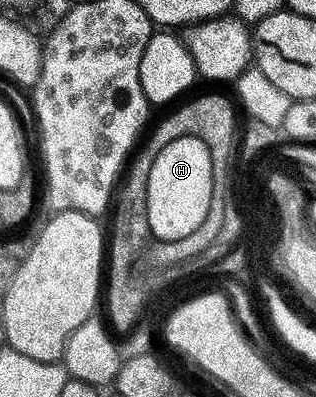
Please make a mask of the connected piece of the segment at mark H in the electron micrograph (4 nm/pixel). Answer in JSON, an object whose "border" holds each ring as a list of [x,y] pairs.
{"border":[[[199,137],[179,138],[171,146],[163,146],[147,182],[146,216],[150,233],[158,241],[186,238],[207,218],[211,192],[211,154]]]}

